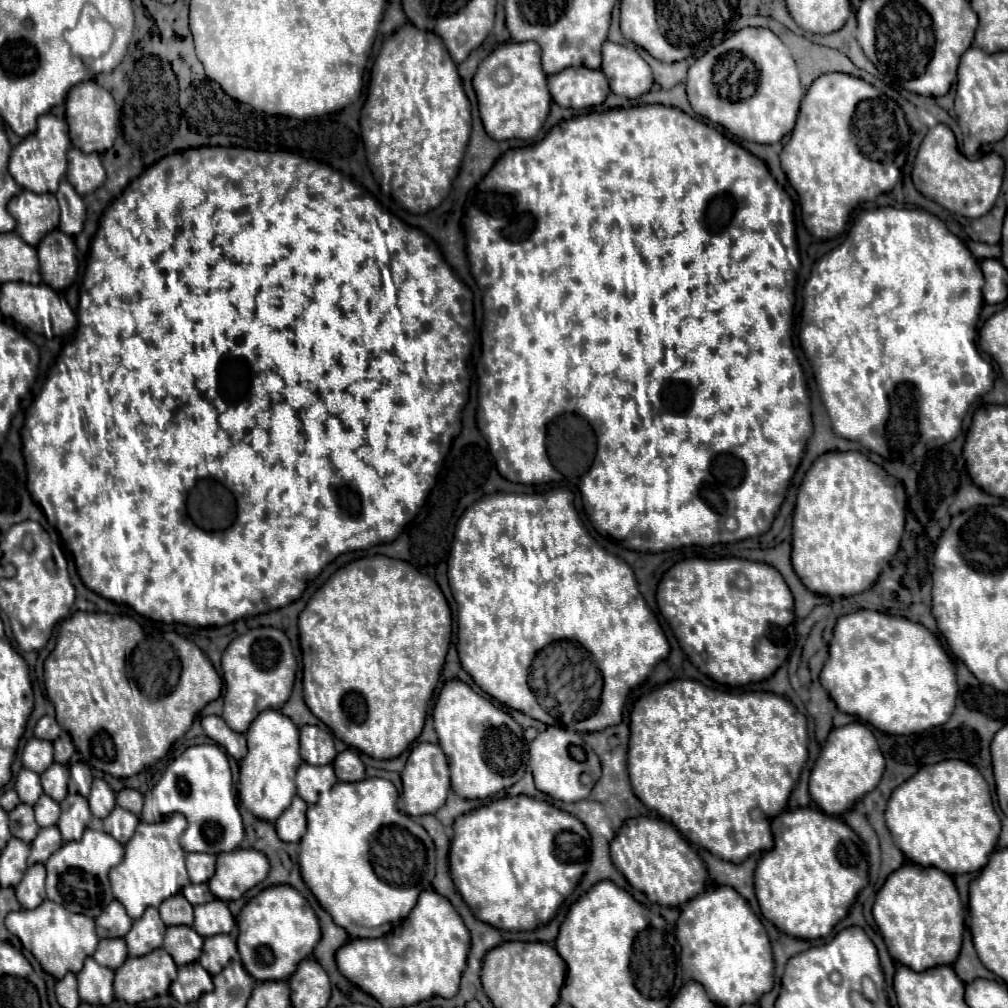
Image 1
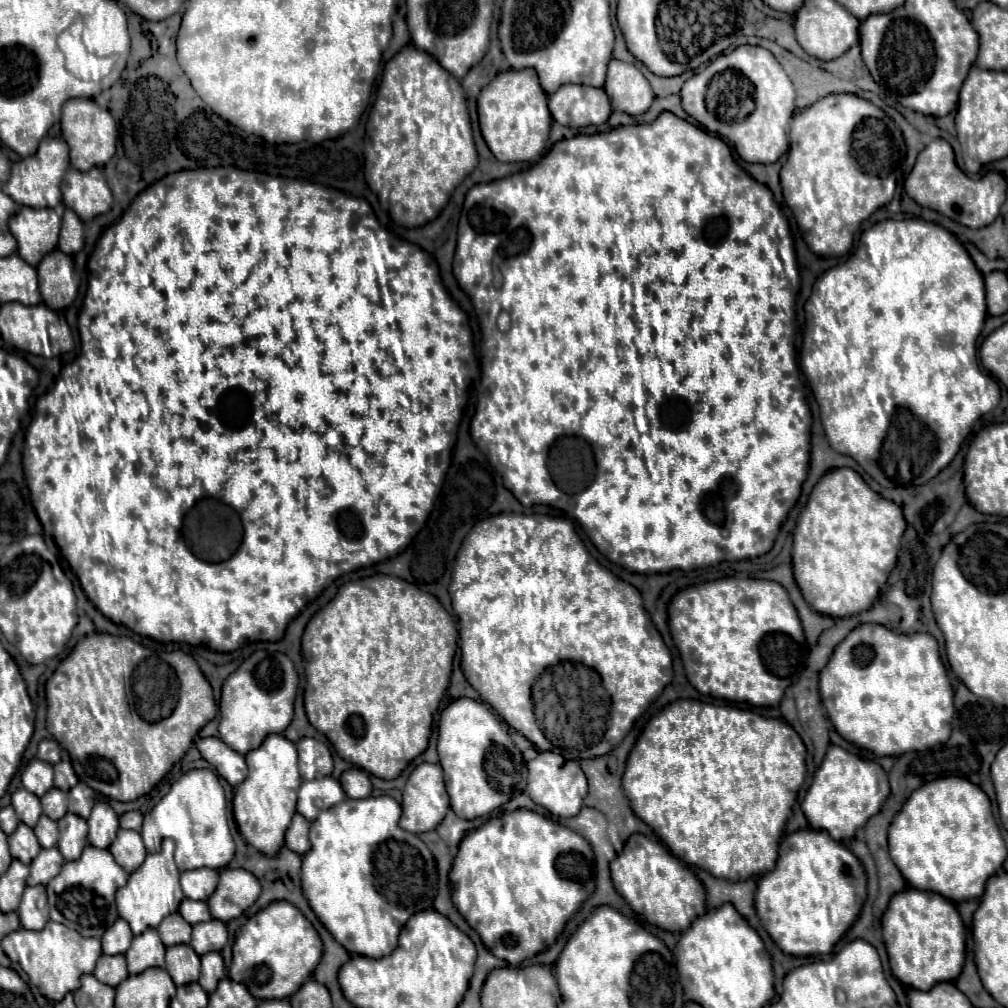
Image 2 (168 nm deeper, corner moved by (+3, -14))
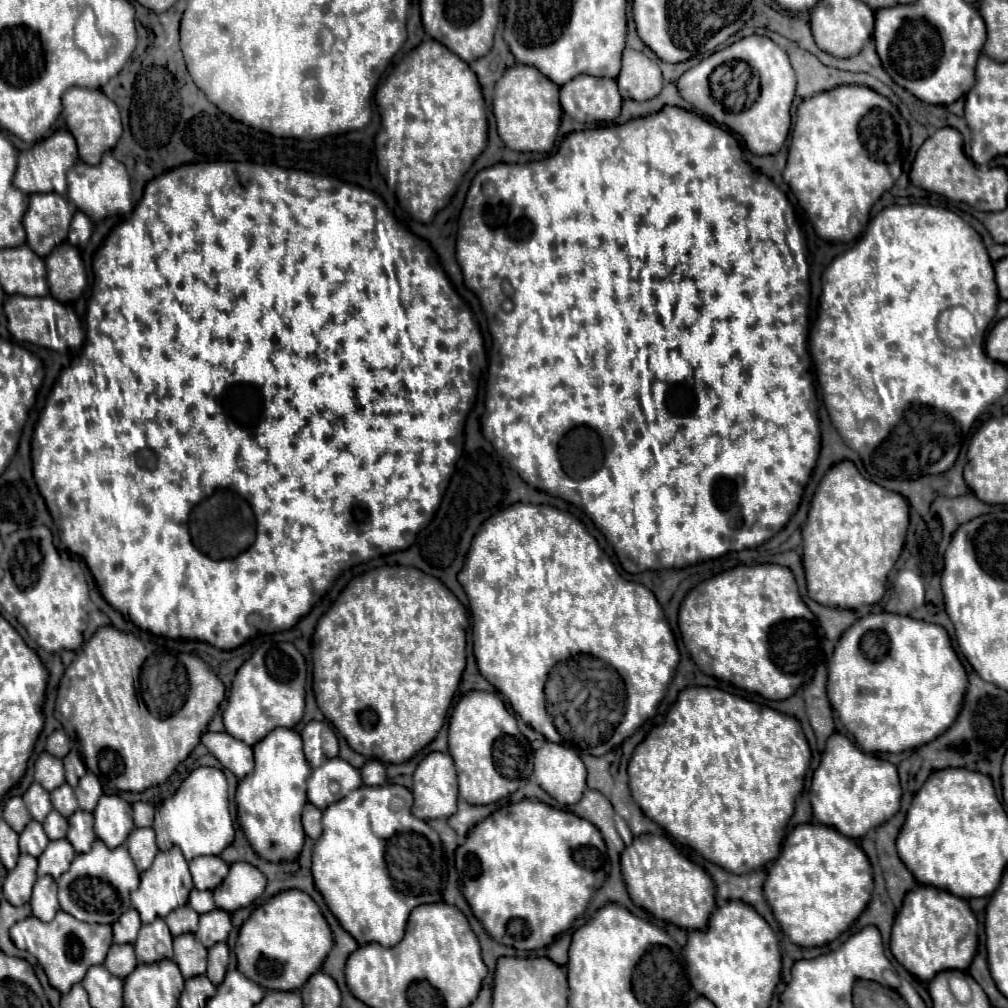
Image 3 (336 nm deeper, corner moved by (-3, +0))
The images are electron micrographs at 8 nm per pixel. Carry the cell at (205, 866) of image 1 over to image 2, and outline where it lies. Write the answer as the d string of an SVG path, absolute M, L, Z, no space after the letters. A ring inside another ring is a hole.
M208 868L186 870L180 874L180 884L184 894L196 900L208 900L216 888L216 882L218 882L218 872Z

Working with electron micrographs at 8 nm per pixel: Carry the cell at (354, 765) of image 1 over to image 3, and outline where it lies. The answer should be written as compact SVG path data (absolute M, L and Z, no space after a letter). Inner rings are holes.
M368 760L360 772L362 772L362 780L366 786L382 786L388 782L386 766L378 760Z

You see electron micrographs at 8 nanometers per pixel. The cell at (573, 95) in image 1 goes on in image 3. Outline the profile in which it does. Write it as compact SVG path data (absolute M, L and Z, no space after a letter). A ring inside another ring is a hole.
M582 74L560 88L560 104L576 122L608 122L620 116L622 96L616 80Z

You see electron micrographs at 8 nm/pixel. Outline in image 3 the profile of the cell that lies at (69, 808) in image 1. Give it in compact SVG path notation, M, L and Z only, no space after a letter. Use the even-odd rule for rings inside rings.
M76 810L68 818L68 840L76 852L90 852L90 844L96 840L94 834L94 816L84 810Z

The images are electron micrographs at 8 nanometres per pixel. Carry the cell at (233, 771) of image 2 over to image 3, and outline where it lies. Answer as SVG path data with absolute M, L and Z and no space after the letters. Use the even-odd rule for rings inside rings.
M206 732L202 736L202 744L214 754L224 768L228 768L238 780L248 776L254 768L252 748L226 732Z

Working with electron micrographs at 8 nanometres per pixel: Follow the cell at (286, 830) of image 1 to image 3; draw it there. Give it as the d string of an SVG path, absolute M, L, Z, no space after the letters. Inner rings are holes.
M306 804L304 814L302 814L302 824L304 824L306 834L312 840L318 840L318 836L322 834L322 812L314 804Z

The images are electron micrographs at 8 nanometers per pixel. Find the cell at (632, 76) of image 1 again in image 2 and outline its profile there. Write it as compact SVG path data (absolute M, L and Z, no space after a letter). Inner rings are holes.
M614 58L608 64L604 90L614 110L632 116L644 114L654 100L654 92L644 74L634 64L626 64Z

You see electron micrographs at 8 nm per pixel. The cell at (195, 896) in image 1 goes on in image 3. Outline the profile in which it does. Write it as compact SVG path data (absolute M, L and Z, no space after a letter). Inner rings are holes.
M192 890L190 892L190 900L188 904L198 912L198 914L206 914L206 912L212 912L214 910L214 900L212 900L212 892L202 892L202 890Z

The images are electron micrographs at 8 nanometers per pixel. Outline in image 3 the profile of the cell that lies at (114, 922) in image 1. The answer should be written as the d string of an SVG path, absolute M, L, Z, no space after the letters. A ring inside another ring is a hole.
M134 908L124 912L120 916L120 920L112 924L114 944L132 944L136 940L136 936L138 936L140 926L142 926L142 922L140 922L140 916L138 916L138 912Z

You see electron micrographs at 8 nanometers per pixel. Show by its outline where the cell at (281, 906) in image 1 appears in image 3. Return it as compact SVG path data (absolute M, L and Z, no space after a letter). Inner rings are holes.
M284 890L250 914L240 928L234 952L238 958L238 970L246 978L266 990L294 992L322 968L332 944L330 926L318 904L302 890Z

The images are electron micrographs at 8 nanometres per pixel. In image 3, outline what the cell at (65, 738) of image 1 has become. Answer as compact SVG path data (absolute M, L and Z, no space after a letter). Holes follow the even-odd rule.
M72 750L72 752L64 758L64 768L66 768L66 782L68 782L72 788L76 788L80 776L86 774L86 766L84 766L84 762L82 762L82 758L80 758L80 754L78 754L76 750Z

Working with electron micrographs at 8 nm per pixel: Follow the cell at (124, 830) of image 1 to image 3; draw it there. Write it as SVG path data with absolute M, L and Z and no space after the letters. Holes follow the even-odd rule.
M136 828L126 842L126 848L138 868L138 872L144 872L154 862L154 856L158 852L156 846L156 834L152 828Z

